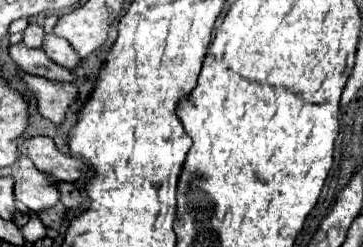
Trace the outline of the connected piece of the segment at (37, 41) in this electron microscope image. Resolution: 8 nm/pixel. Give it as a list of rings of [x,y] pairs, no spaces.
[[[29,24],[29,28],[23,32],[23,42],[29,46],[29,48],[41,48],[43,46],[43,36],[45,36],[45,30],[39,26],[39,24]]]

